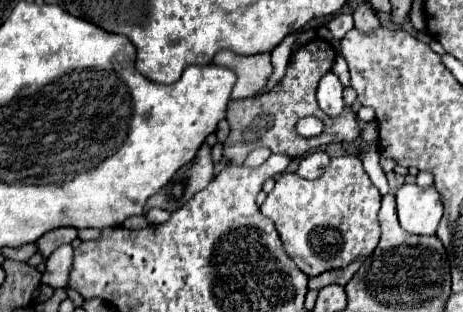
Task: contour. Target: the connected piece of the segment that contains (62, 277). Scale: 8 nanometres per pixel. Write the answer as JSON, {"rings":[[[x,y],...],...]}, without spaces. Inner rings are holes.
{"rings":[[[71,244],[59,246],[59,250],[55,250],[47,258],[47,268],[45,268],[43,278],[41,278],[43,284],[49,284],[51,288],[67,286],[71,264],[73,264],[73,246]]]}

